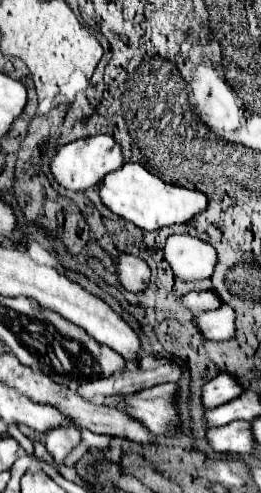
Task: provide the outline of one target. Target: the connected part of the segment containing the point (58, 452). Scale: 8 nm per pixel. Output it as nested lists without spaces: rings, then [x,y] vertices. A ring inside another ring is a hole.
[[[61,425],[61,429],[53,429],[45,435],[45,449],[55,461],[55,469],[65,465],[65,459],[69,453],[81,443],[81,433],[77,427],[71,425]]]

